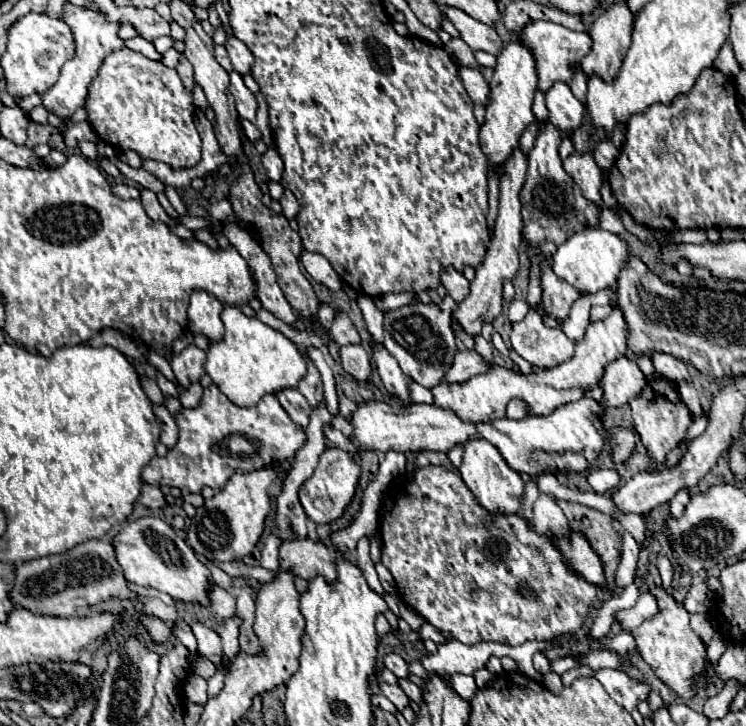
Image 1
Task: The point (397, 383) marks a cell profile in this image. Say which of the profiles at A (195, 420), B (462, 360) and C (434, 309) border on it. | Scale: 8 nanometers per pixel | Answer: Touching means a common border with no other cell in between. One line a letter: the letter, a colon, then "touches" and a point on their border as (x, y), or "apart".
A: apart
B: apart
C: touches (397, 361)

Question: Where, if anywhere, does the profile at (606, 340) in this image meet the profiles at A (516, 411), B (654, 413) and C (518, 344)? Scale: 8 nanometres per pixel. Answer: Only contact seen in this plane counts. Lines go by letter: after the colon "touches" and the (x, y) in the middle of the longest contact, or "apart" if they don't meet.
A: touches (517, 399)
B: apart
C: touches (550, 367)

